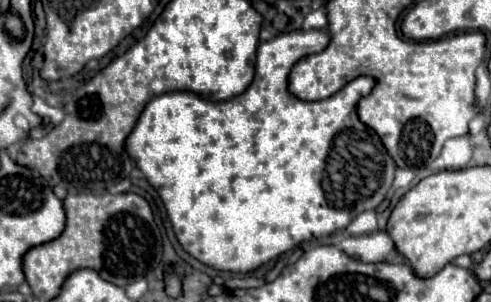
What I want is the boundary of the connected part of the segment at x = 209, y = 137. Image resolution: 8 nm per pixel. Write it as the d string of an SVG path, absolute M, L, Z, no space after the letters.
M312 29L312 31L282 33L282 35L274 37L272 41L266 41L266 43L258 45L254 81L250 83L250 87L242 95L238 95L234 99L228 99L228 101L220 101L220 103L206 101L206 99L202 99L194 93L188 93L188 91L174 91L174 93L158 95L146 105L146 109L142 111L136 127L128 135L128 139L124 143L128 155L136 161L138 169L146 175L148 183L158 191L158 195L160 195L160 199L166 207L168 219L172 223L172 229L176 233L176 239L180 241L182 249L186 253L190 253L194 259L198 259L200 263L204 263L208 267L214 267L218 271L248 273L248 271L260 267L262 263L278 257L280 253L294 249L302 241L310 241L310 239L316 239L320 235L330 235L338 229L344 229L356 215L360 215L368 209L376 209L384 201L384 197L386 197L386 193L388 193L388 189L394 181L396 163L388 155L380 137L370 127L366 127L358 117L352 117L352 109L356 109L358 101L372 91L376 81L370 76L357 77L342 87L336 95L332 95L324 101L314 101L314 103L300 101L288 91L288 73L290 73L292 65L298 59L302 59L306 53L316 53L316 51L324 49L326 45L328 45L328 33L324 33L324 31L314 31Z

